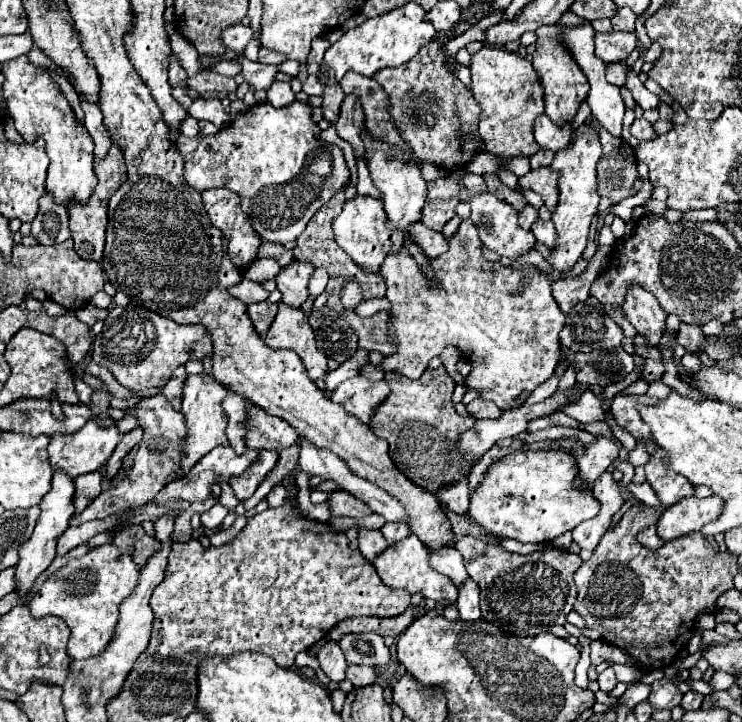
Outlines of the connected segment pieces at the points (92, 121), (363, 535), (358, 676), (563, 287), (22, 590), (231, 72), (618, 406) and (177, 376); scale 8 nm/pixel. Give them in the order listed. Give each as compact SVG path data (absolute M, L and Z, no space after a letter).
M80 96L80 100L82 100L82 110L84 110L86 118L88 118L86 130L90 132L90 136L94 138L94 144L96 144L96 148L94 148L94 160L102 160L108 154L110 146L112 146L112 140L108 136L108 130L102 124L102 112L98 110L96 104L86 102L82 96Z
M360 528L360 538L358 538L358 542L360 542L360 552L362 552L362 556L366 558L366 560L370 560L370 562L374 562L374 558L378 556L378 554L382 554L382 550L386 550L388 548L388 542L384 540L384 536L380 534L380 530L366 530L366 528Z
M348 666L348 670L346 670L346 680L350 680L354 684L354 688L374 684L376 678L378 678L376 668L370 668L370 666Z
M600 246L598 252L594 254L594 258L588 262L588 268L576 276L576 278L562 278L552 282L552 296L558 302L560 310L564 314L570 312L572 306L576 306L580 300L586 300L590 294L590 284L594 282L594 278L600 274L600 266L602 260L610 254L612 246Z
M54 472L54 478L52 478L52 488L50 492L42 498L40 502L40 518L38 518L38 524L34 528L34 534L30 536L28 542L22 544L22 550L20 550L20 562L16 566L16 592L20 596L26 596L32 586L34 586L34 580L52 564L54 556L56 556L56 542L60 538L60 534L68 528L68 520L70 516L74 514L74 504L72 504L72 494L74 494L74 482L68 474L60 474L60 472Z
M220 62L216 66L212 66L212 70L224 74L224 76L236 76L240 72L240 62Z
M618 394L612 404L612 416L620 428L630 432L638 442L646 444L646 452L654 454L656 452L656 442L650 434L650 428L644 424L644 420L638 414L638 406L654 406L658 404L660 398L656 396L636 396L636 394Z
M184 366L176 368L168 380L168 384L162 388L162 394L168 398L168 402L174 406L174 410L180 410L180 402L182 402L182 386L186 380L186 370Z

